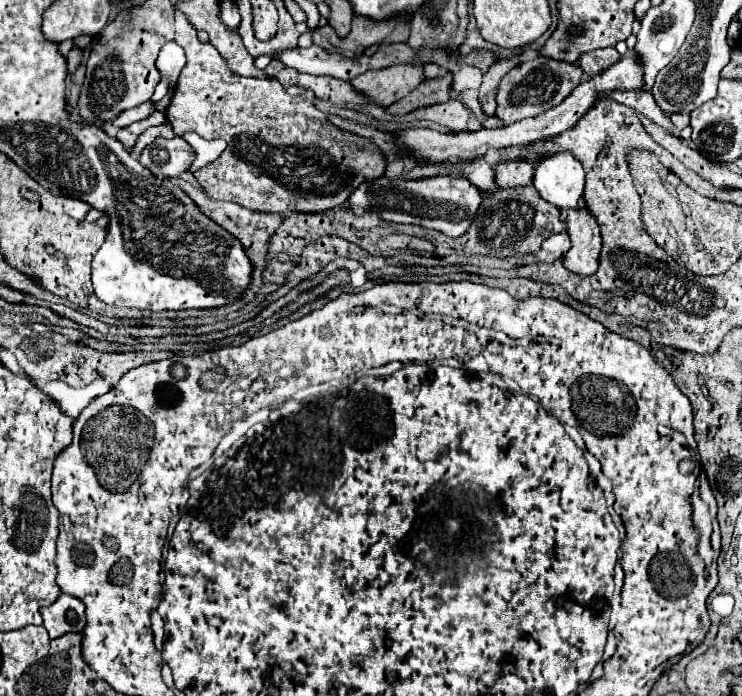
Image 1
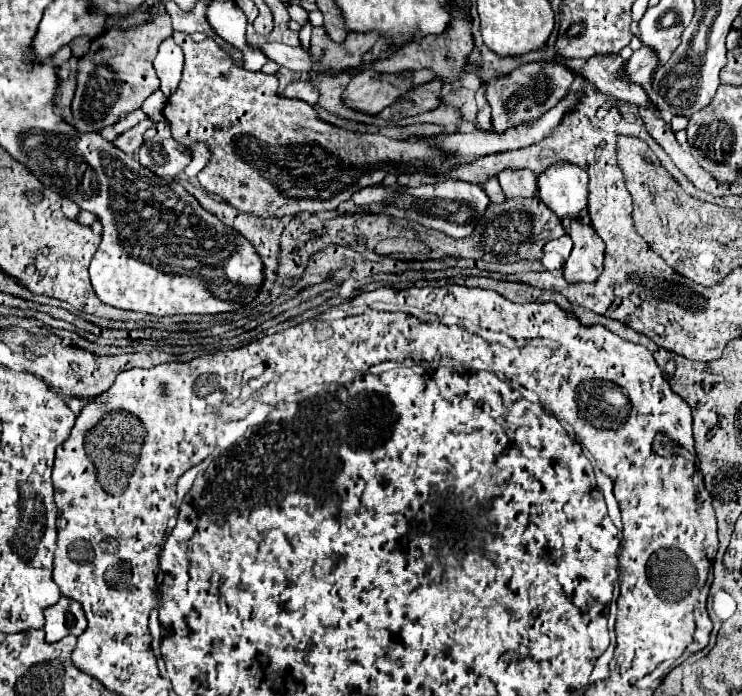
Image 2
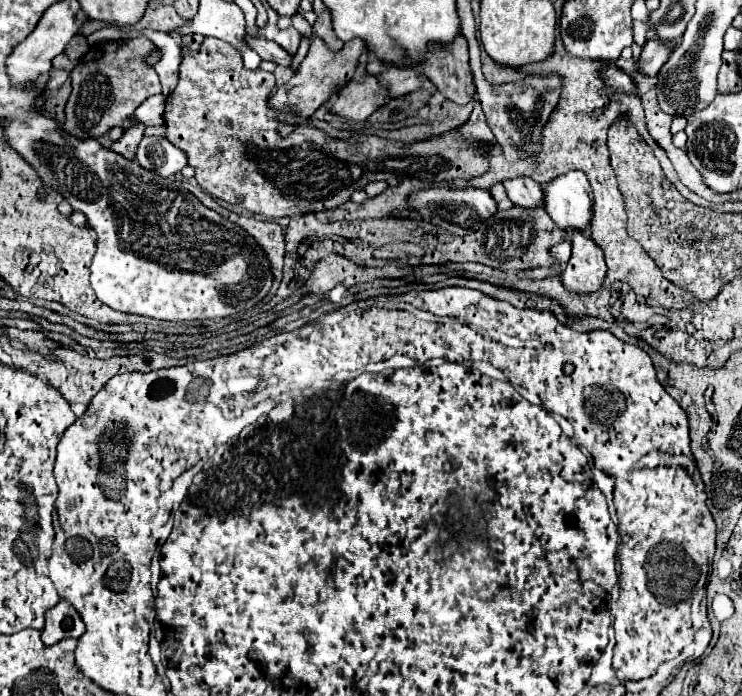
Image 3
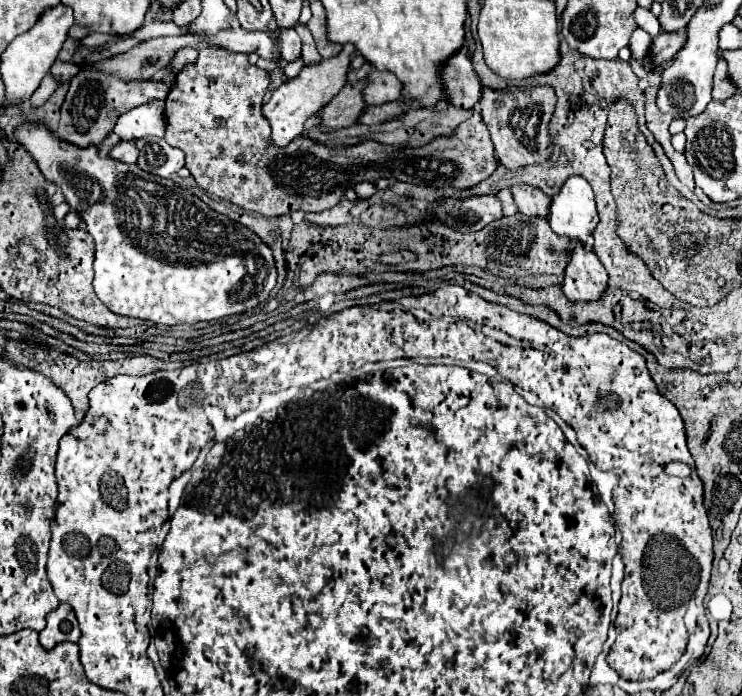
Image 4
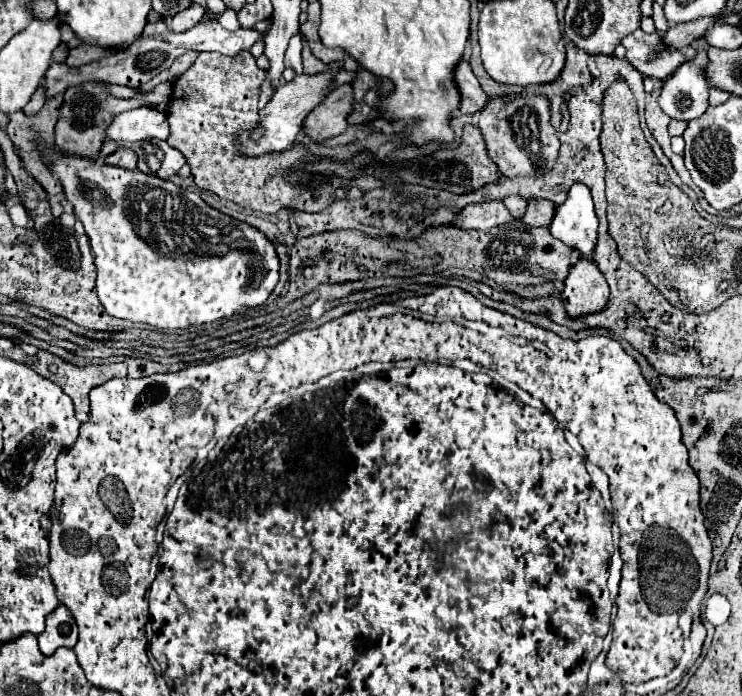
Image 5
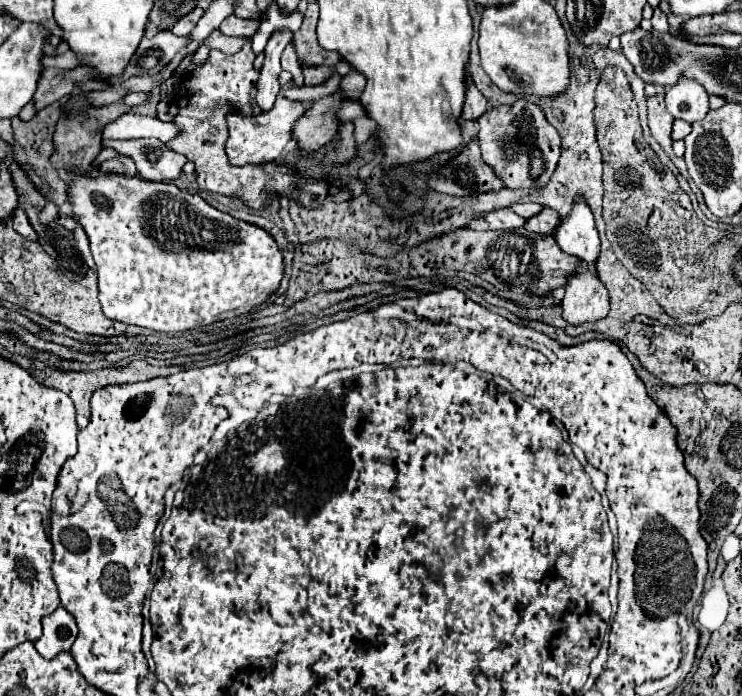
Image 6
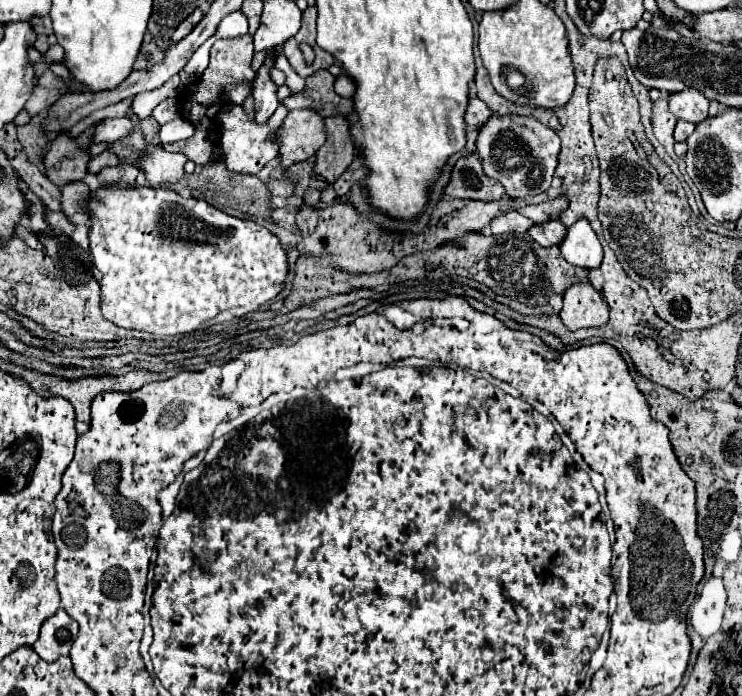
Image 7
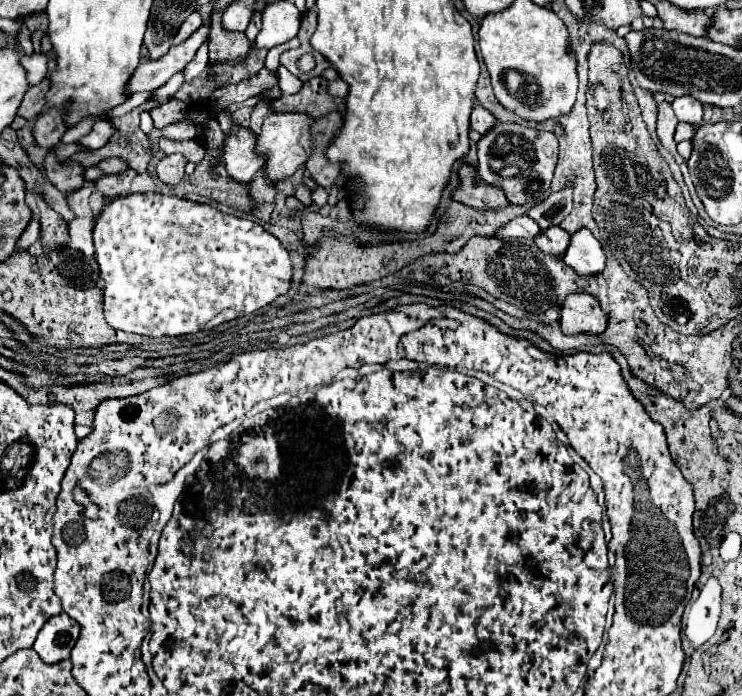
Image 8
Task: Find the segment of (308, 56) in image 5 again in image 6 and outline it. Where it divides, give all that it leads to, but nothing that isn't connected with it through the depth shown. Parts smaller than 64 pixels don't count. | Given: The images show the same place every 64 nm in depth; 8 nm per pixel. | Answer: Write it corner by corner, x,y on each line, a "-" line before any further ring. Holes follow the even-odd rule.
316,66
316,68
304,68
304,84
306,86
318,86
318,84
324,84
328,82
332,76
332,70
330,68
324,68
324,66

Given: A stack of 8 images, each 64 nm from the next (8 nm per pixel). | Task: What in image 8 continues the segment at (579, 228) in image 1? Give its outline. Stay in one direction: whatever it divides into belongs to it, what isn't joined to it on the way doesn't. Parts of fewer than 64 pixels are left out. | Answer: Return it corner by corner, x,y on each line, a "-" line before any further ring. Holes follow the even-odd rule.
572,294
562,308
560,328
566,336
572,334
602,334
606,328
606,316
590,294

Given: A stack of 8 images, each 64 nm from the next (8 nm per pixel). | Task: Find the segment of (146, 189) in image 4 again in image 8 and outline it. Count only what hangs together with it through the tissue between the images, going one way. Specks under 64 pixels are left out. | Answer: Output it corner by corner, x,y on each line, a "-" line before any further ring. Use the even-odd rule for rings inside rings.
160,192
130,194
110,202
94,226
94,246
104,280
106,322
116,330
152,338
194,334
252,314
286,294
292,282
292,260
288,250
260,224
248,218
222,214
208,204
164,196

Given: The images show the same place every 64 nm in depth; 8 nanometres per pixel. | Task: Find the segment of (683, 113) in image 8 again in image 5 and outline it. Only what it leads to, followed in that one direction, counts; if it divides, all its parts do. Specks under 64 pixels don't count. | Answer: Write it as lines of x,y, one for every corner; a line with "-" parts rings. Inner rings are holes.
698,38
698,56
682,64
666,82
660,94
662,110
674,120
694,120
700,118
708,108
708,86
704,80
704,66
708,44

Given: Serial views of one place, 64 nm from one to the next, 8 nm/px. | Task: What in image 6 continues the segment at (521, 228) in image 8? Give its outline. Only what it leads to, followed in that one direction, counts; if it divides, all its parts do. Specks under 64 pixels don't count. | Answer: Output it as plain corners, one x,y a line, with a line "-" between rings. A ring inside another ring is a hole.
510,208
490,212
486,216
486,222
488,222
490,230
518,230
518,228
524,228
524,224
526,224
526,220
516,216

